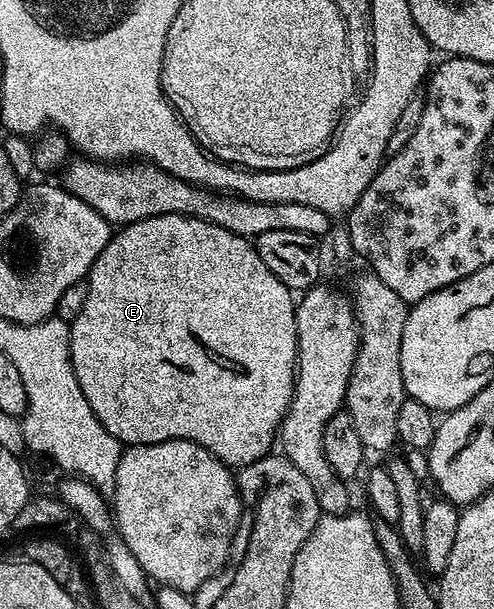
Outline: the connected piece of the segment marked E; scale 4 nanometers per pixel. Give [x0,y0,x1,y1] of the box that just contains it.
[70,214,299,470]

